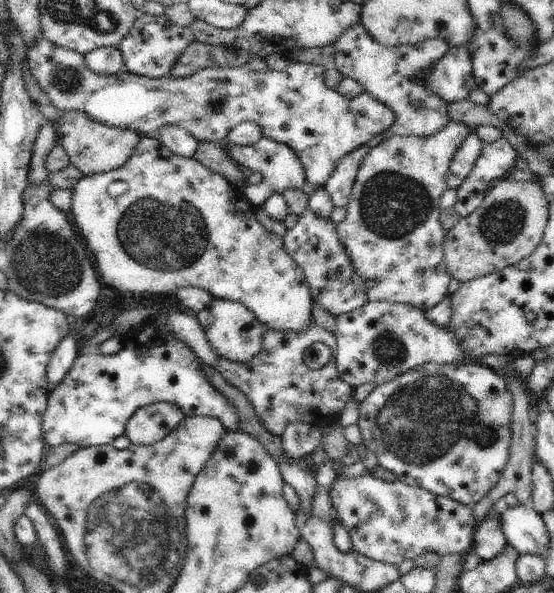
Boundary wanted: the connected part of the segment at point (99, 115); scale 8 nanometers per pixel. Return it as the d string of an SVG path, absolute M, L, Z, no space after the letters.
M44 36L39 37L28 49L28 68L37 80L49 108L63 112L91 112L94 121L103 125L130 128L149 138L157 137L157 129L165 125L179 125L195 140L212 140L223 143L227 135L243 121L256 122L263 131L263 136L289 145L305 167L306 179L317 188L325 186L331 178L338 162L345 154L358 149L371 141L373 137L384 133L393 123L393 111L370 94L351 100L341 96L335 89L325 85L325 71L322 66L291 62L282 71L247 71L245 67L213 67L203 69L195 76L187 78L147 78L129 72L98 75L87 68L86 57L68 48L57 46Z

